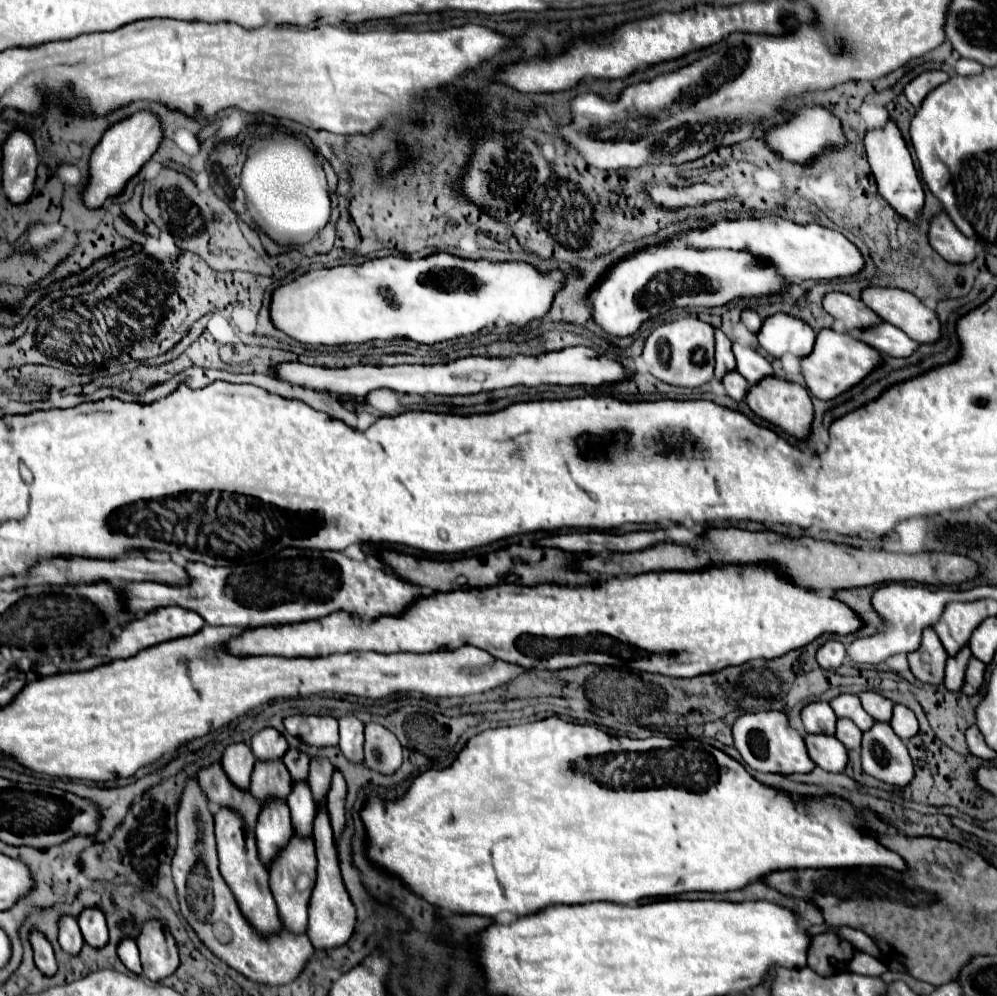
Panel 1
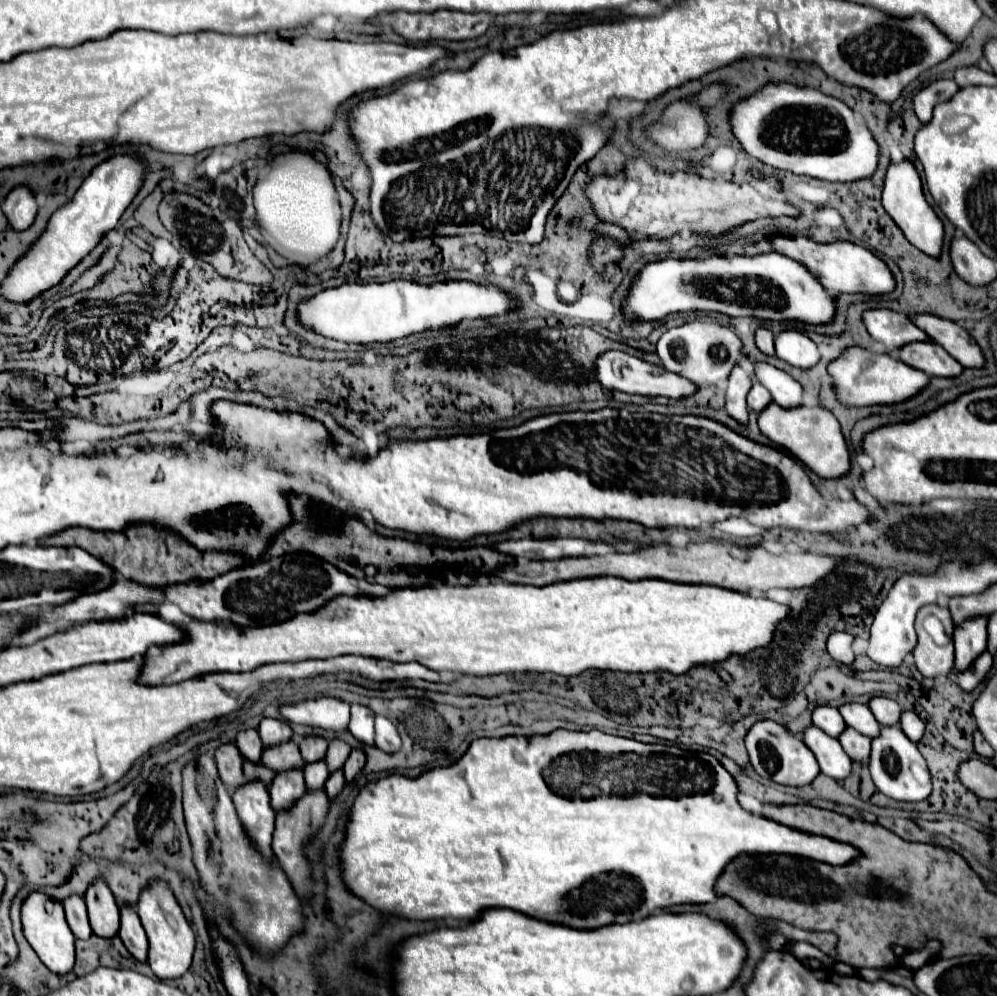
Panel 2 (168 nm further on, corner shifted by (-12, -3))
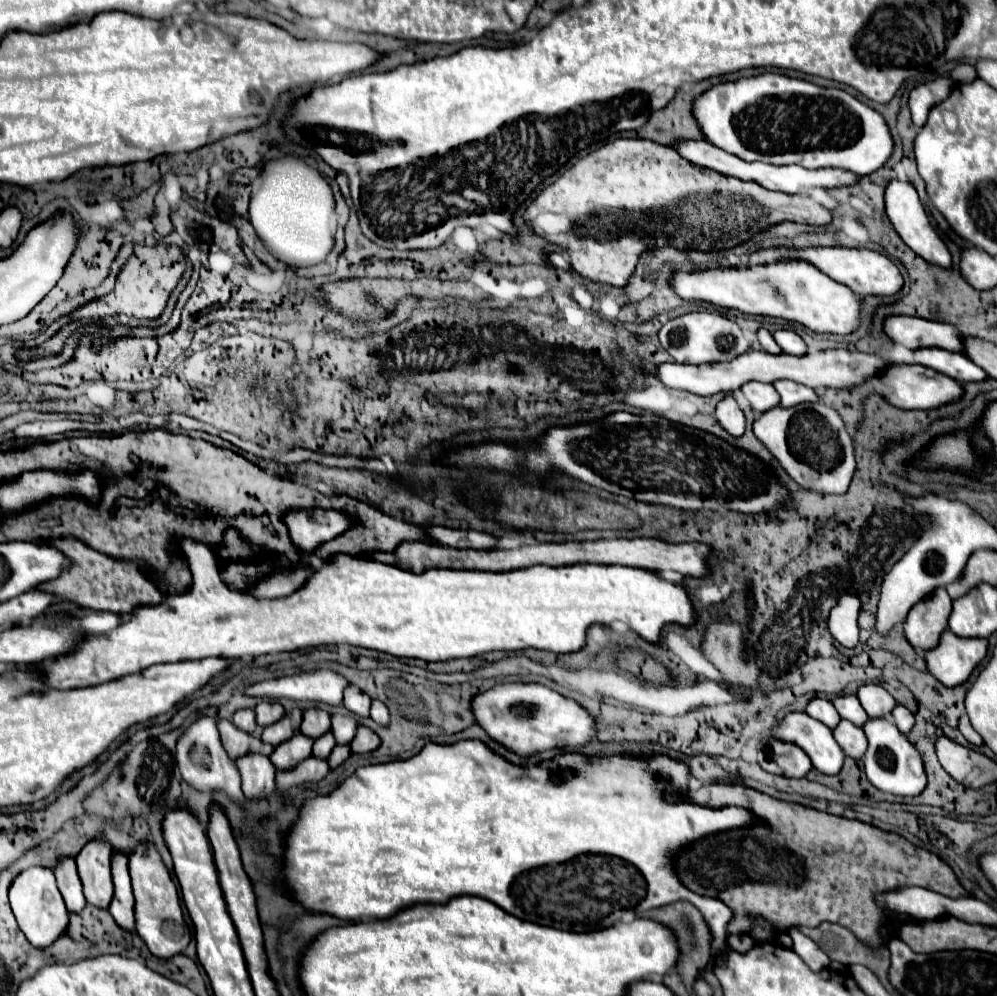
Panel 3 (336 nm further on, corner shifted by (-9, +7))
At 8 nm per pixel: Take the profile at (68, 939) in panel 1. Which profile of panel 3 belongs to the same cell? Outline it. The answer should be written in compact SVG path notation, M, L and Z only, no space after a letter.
M71 858L61 860L57 870L55 870L55 876L57 876L59 892L63 894L63 900L67 904L67 910L69 912L81 912L81 908L85 908L87 902L85 902L83 890L81 890L81 880L77 876L75 860L71 860Z

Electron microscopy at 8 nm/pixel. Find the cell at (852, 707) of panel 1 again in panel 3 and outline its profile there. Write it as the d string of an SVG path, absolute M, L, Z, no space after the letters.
M837 696L837 698L833 698L833 704L841 718L845 718L857 726L863 726L869 720L869 716L865 716L865 710L861 708L857 696Z

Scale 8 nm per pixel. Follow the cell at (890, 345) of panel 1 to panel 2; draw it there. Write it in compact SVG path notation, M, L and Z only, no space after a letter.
M912 342L898 352L900 360L916 370L926 372L928 376L954 378L964 372L958 360L954 360L942 346L936 342Z

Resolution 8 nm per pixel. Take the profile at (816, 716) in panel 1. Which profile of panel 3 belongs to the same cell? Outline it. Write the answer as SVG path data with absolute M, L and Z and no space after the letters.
M813 698L809 704L807 704L807 710L805 710L811 718L817 718L819 722L827 724L831 730L841 722L841 716L839 712L833 708L833 702L831 700L825 700L825 698Z

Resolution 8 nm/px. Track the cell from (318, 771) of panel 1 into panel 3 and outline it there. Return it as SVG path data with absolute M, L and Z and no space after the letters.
M347 716L331 718L331 732L333 732L337 744L349 744L355 736L355 730L357 730L357 722L353 718L347 718Z

